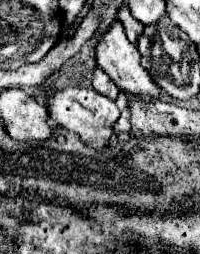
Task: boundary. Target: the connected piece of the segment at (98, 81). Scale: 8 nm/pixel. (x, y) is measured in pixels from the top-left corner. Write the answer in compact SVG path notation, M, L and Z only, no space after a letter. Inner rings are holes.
M97 67L95 73L93 73L93 81L91 81L91 85L93 85L93 89L95 89L97 93L115 99L115 83L113 83L113 81L111 81L99 67Z

